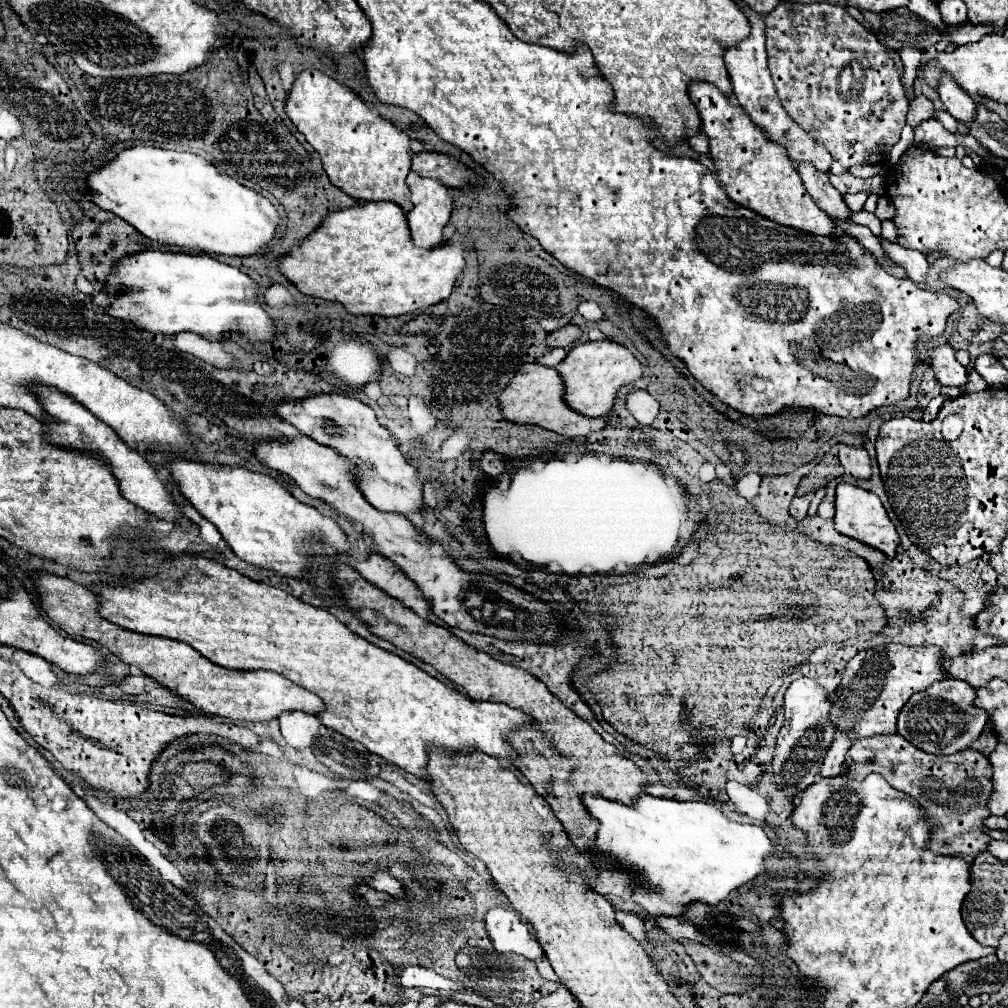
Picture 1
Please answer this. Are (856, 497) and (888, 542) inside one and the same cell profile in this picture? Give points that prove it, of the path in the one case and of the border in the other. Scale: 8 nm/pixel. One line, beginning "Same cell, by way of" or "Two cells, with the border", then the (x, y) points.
Same cell, by way of (866, 529), (888, 535)

